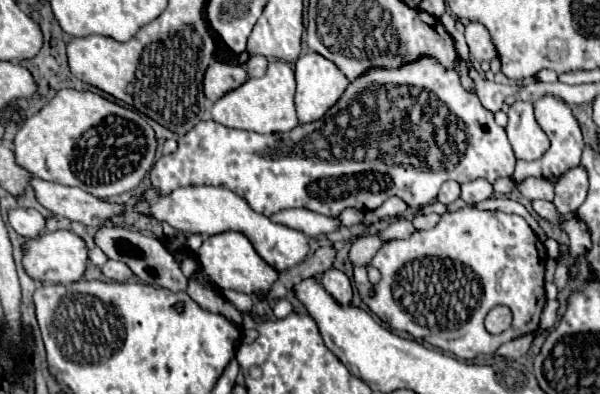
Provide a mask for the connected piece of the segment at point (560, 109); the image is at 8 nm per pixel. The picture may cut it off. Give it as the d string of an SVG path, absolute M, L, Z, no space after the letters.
M542 96L538 102L534 102L534 116L536 116L536 122L540 124L540 128L546 132L546 136L550 138L552 146L548 148L548 152L534 160L534 162L524 162L524 160L518 160L516 164L516 170L514 170L514 180L520 182L522 178L528 178L528 176L536 176L536 178L546 178L550 182L556 182L566 170L574 168L580 164L580 156L582 156L582 150L584 150L584 140L582 140L582 132L580 132L580 126L578 126L578 120L574 118L572 110L560 100L560 98L554 98L554 96Z

